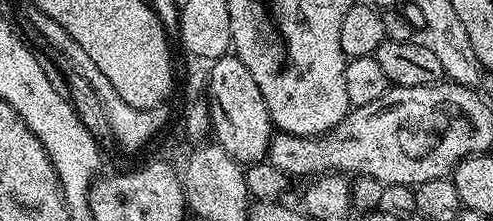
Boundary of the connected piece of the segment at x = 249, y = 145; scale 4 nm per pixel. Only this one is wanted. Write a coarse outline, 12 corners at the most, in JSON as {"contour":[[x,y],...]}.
{"contour":[[209,66],[213,140],[243,166],[266,161],[276,130],[252,71]]}

